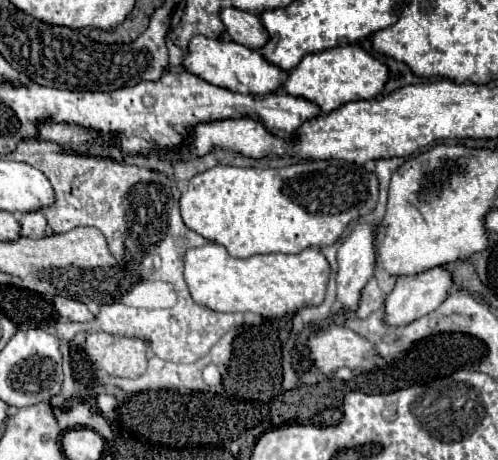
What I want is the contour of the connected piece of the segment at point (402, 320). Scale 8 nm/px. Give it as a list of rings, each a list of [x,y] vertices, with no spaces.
[[[432,268],[422,274],[414,274],[414,276],[400,276],[394,284],[394,290],[386,294],[384,322],[388,326],[406,326],[406,324],[426,316],[428,312],[432,312],[440,306],[440,302],[448,296],[450,286],[452,286],[452,278],[444,268]]]

